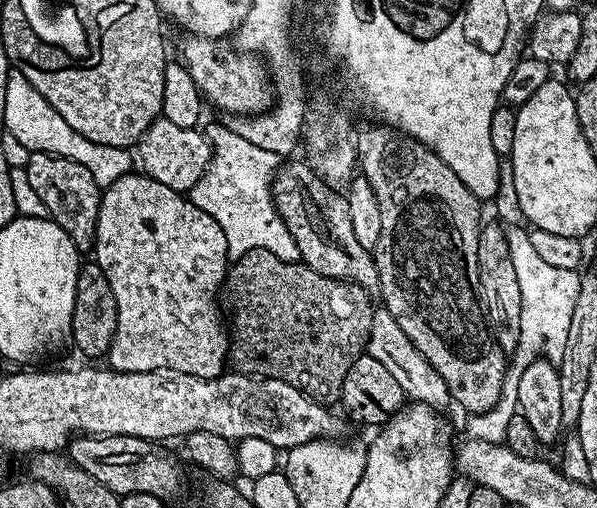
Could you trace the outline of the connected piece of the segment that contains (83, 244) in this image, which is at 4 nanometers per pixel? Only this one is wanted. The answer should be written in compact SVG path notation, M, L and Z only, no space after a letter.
M43 151L33 152L25 168L32 190L39 195L40 201L44 201L44 205L48 205L49 218L60 225L68 237L72 237L79 252L93 252L103 188L96 185L92 173L76 161Z

